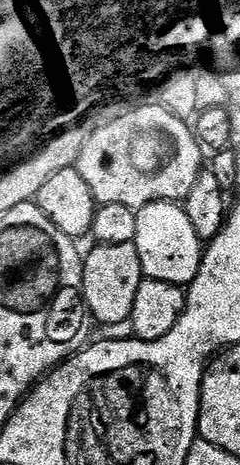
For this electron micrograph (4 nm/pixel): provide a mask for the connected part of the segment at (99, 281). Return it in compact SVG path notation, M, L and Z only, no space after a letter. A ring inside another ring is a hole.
M117 243L116 245L96 244L95 250L83 258L83 303L88 314L99 320L100 326L109 323L130 321L133 311L133 299L137 299L137 287L143 282L141 259L137 255L134 243Z

